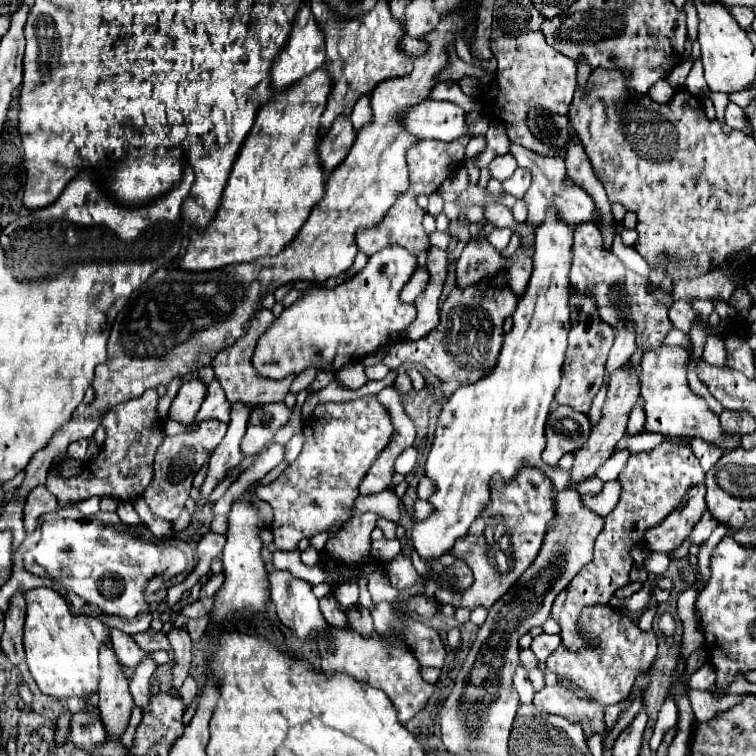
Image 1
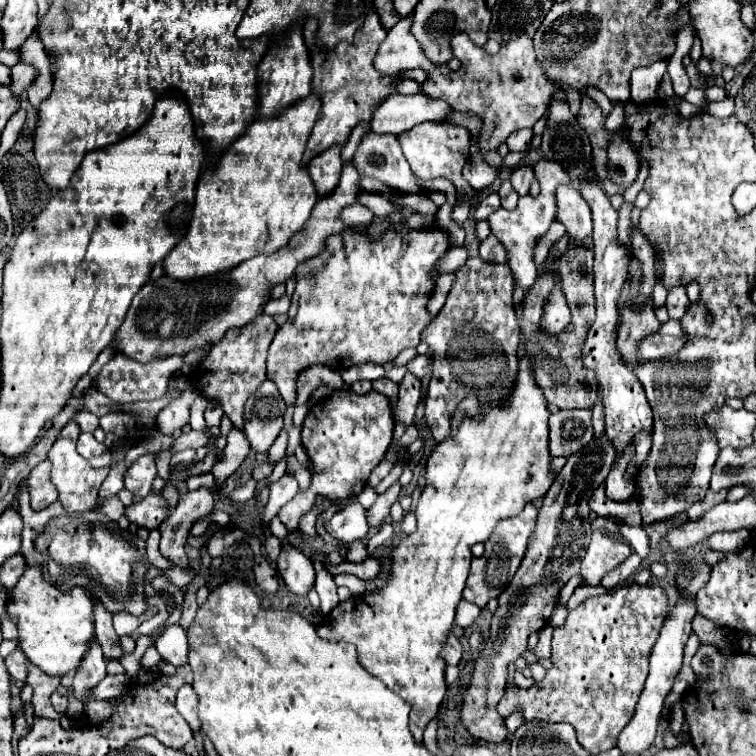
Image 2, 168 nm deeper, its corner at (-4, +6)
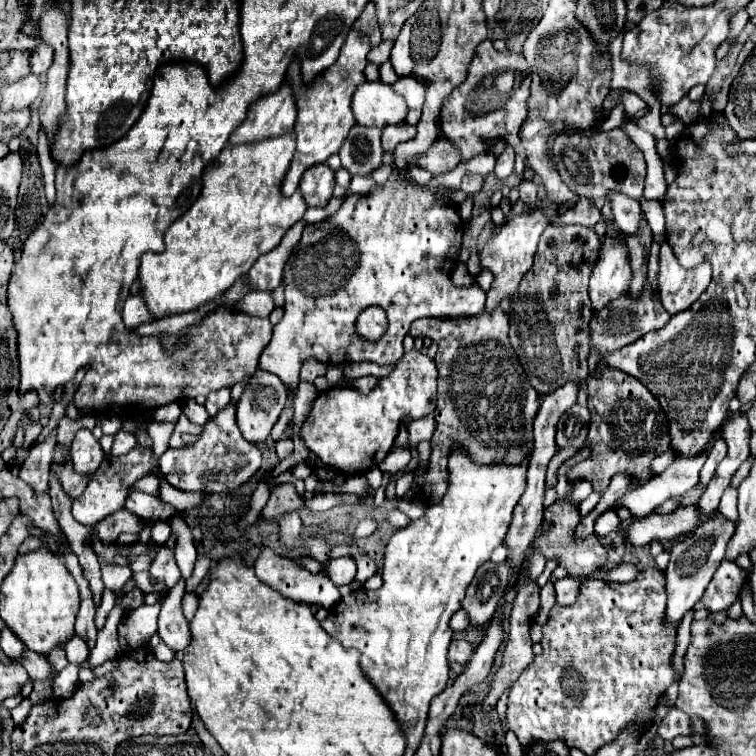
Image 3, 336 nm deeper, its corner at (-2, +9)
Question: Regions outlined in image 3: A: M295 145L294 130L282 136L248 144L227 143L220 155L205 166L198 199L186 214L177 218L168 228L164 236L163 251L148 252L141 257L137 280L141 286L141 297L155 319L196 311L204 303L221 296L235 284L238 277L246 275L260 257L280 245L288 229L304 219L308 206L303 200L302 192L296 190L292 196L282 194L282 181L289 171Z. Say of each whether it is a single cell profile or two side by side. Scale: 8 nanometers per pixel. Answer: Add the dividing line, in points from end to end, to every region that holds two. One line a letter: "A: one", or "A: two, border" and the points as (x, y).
A: one

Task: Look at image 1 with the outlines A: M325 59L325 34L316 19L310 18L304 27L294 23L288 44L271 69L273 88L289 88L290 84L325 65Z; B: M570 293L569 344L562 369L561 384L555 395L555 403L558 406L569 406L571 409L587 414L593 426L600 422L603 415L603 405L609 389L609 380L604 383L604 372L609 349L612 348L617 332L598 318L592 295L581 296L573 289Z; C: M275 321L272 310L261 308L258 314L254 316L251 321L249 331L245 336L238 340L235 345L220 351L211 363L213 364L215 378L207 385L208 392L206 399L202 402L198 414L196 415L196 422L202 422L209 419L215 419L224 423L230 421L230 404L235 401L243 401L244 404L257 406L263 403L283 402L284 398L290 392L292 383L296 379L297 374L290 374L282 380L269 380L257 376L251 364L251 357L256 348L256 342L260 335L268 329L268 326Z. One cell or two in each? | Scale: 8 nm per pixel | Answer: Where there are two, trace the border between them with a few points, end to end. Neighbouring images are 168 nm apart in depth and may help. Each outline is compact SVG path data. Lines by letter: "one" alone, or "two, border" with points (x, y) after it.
A: one
B: two, border (604, 383), (593, 397), (587, 414)
C: two, border (215, 377), (223, 388), (226, 399), (231, 403)

